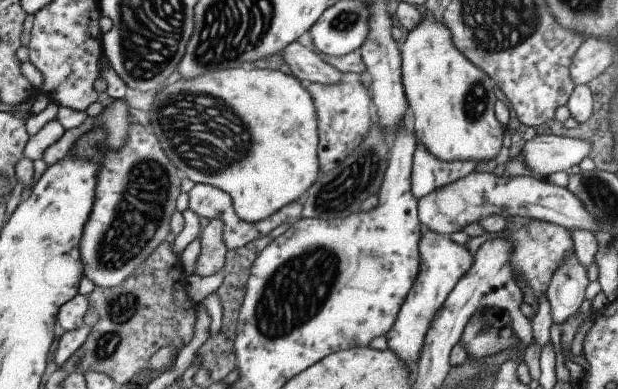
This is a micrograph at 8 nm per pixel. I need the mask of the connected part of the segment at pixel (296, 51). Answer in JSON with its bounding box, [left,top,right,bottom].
[280,41,342,83]

